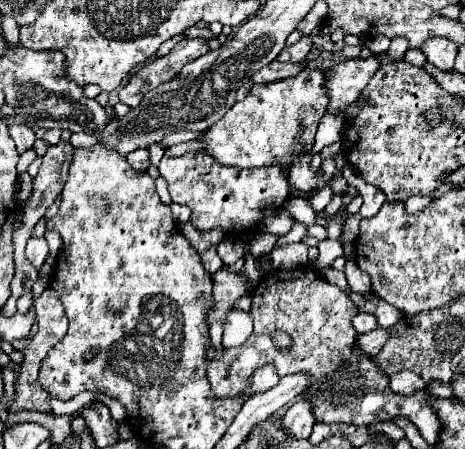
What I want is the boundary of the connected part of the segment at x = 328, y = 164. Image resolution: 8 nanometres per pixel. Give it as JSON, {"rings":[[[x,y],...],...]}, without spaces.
{"rings":[[[334,157],[325,159],[321,164],[321,170],[323,173],[322,180],[320,180],[317,184],[317,190],[321,189],[325,186],[325,184],[331,179],[332,175],[335,172],[335,161]]]}

